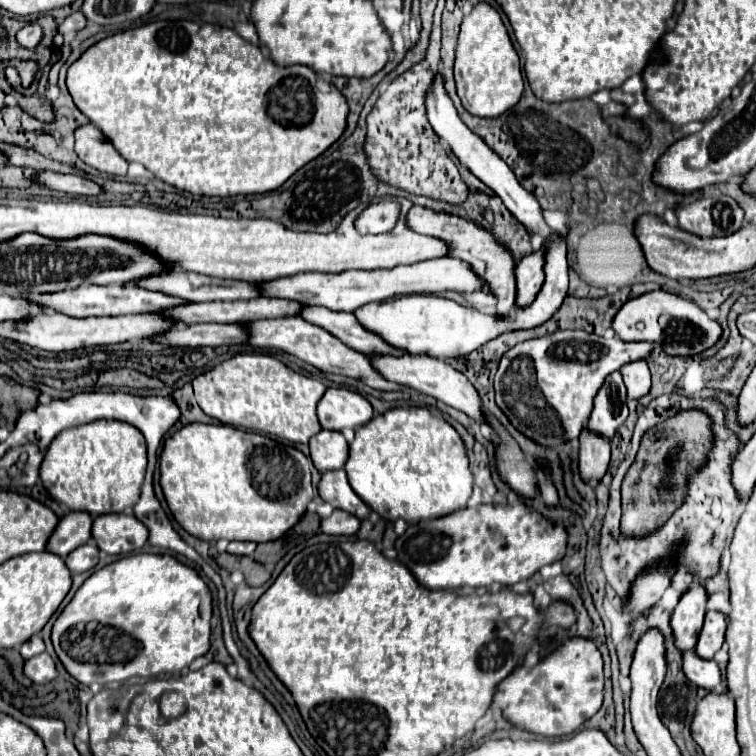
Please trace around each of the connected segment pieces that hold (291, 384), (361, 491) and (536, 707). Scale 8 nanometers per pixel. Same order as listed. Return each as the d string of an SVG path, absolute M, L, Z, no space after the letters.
M240 353L198 375L192 385L200 409L226 425L246 427L294 443L308 443L308 439L322 429L316 417L316 403L326 387L316 379L292 371L270 355Z
M394 407L358 427L344 469L358 497L386 521L404 519L408 523L418 523L442 517L466 507L472 495L472 473L468 469L468 453L462 437L446 419L436 417L426 407Z
M586 639L564 643L532 669L526 669L524 665L518 667L502 685L498 685L498 693L508 697L504 717L514 725L544 737L560 737L576 731L600 709L602 689L602 655L594 641Z

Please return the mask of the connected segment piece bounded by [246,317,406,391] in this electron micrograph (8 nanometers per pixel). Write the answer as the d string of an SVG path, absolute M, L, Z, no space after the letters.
M280 317L280 319L260 319L260 321L252 321L246 323L250 339L248 345L252 347L274 347L274 349L282 349L310 365L314 365L320 371L326 373L336 373L336 375L346 375L352 379L360 379L362 383L366 383L372 389L380 389L380 391L402 391L406 389L404 385L392 383L388 379L384 379L372 365L370 357L344 345L338 337L334 337L332 333L328 333L326 329L318 327L318 325L310 325L308 321L304 321L302 317Z

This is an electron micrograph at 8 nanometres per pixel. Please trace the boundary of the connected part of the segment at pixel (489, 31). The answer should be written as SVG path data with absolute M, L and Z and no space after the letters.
M484 1L474 5L472 13L464 17L460 25L454 77L458 79L460 101L472 115L498 117L520 101L524 81L520 73L518 53L512 47L500 13Z

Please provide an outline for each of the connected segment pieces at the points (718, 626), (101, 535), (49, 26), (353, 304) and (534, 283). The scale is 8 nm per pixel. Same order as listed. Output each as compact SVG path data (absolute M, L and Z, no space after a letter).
M708 611L704 627L700 631L700 641L696 645L696 655L702 659L712 659L724 645L724 633L726 633L724 615L718 611Z
M108 513L94 519L92 537L98 549L110 555L128 555L144 547L148 529L130 513Z
M43 14L37 20L37 23L42 27L44 36L50 35L50 45L52 44L54 36L58 32L58 25L50 14Z
M442 257L420 261L418 265L400 265L394 269L374 269L374 271L342 271L342 273L298 273L294 277L282 277L282 281L270 281L260 285L262 295L266 297L286 297L300 301L304 305L320 305L332 311L356 311L358 307L372 301L388 301L398 295L412 293L474 293L486 291L482 287L482 279L474 273L472 265L456 259Z
M546 247L524 255L518 261L516 277L518 277L518 301L516 305L528 305L544 283L544 263L546 263Z

